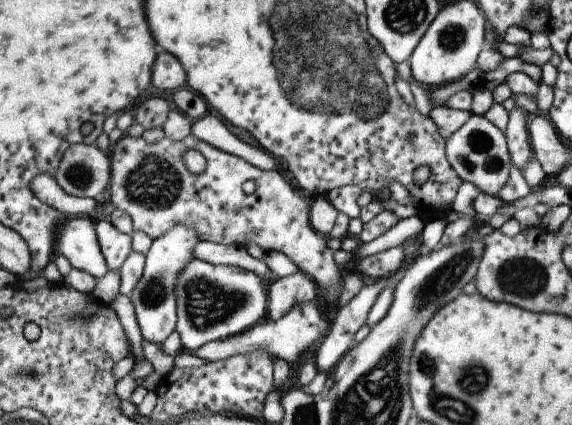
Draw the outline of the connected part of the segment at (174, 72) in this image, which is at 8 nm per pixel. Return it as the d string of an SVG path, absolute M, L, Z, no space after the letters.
M162 53L158 57L158 63L154 65L154 87L162 91L174 91L186 87L190 81L190 75L184 67L184 63L172 55L172 53Z

